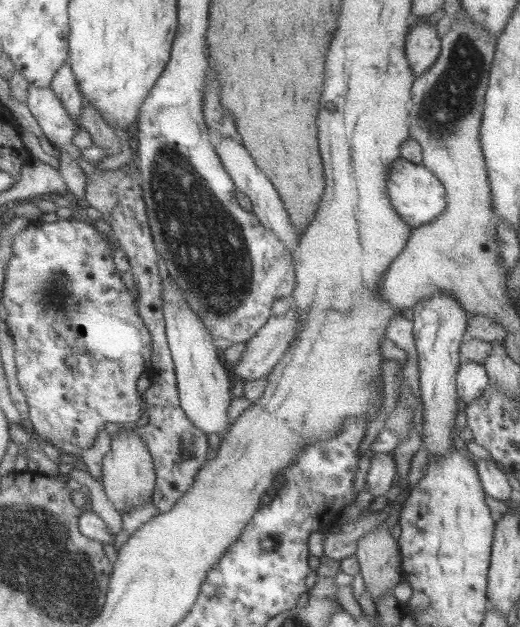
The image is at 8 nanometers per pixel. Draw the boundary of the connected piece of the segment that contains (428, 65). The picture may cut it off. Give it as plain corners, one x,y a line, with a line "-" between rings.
428,18
413,28
407,39
407,56
414,67
416,77
422,77
438,63
443,52
443,38
437,25
431,25

